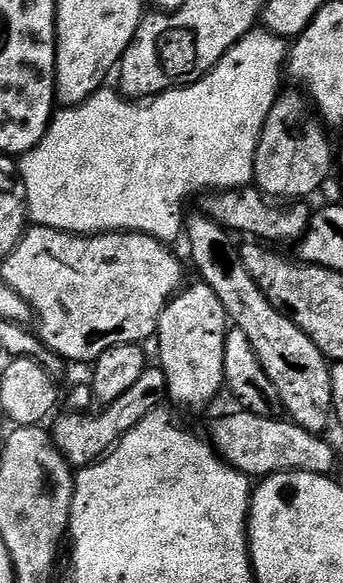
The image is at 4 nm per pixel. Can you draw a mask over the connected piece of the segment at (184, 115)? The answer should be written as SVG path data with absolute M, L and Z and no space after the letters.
M253 30L201 80L184 88L169 88L162 94L139 100L125 98L105 86L80 104L61 107L53 115L40 144L18 160L18 179L31 223L77 234L141 232L161 242L172 242L181 235L180 203L191 188L223 190L253 183L260 132L281 91L280 72L282 76L285 62L285 41L267 30Z

